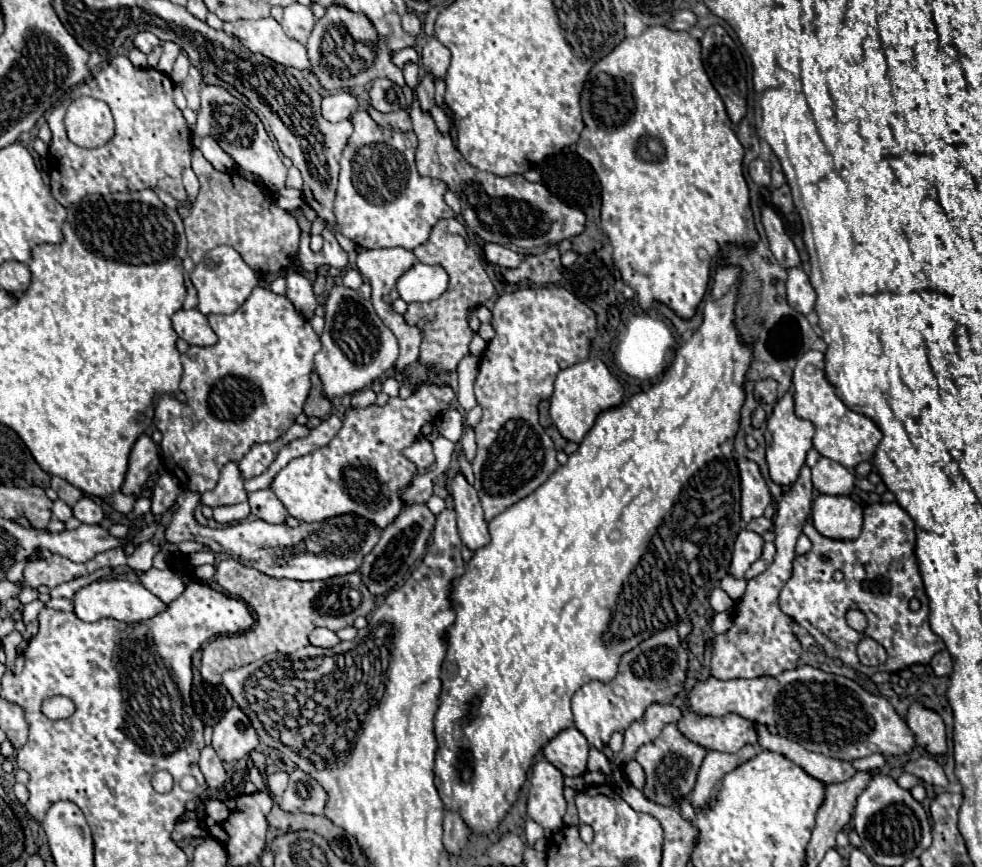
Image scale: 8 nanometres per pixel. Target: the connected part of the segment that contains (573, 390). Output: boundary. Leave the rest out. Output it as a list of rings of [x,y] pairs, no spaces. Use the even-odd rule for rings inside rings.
[[[589,359],[585,363],[571,365],[557,375],[555,391],[551,397],[551,419],[559,429],[559,433],[563,435],[563,439],[581,443],[583,437],[593,427],[597,415],[601,411],[621,405],[621,401],[623,401],[621,383],[609,373],[609,369],[601,359]]]

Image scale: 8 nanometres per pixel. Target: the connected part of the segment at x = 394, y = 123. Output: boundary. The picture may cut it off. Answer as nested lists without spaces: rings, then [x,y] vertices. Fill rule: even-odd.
[[[367,109],[371,119],[381,125],[381,127],[391,127],[391,129],[399,129],[399,131],[411,131],[411,117],[409,113],[403,111],[395,111],[395,113],[379,113],[375,109]]]

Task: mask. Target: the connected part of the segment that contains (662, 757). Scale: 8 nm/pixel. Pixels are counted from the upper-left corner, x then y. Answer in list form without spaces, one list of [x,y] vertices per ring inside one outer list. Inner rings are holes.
[[[675,723],[667,725],[661,735],[643,745],[639,751],[637,751],[637,761],[639,765],[643,767],[645,771],[645,787],[643,787],[643,795],[657,803],[657,805],[663,805],[663,807],[675,807],[679,805],[679,801],[687,799],[687,795],[693,791],[695,787],[695,779],[697,779],[697,773],[699,773],[699,767],[701,767],[701,761],[703,757],[707,755],[707,749],[689,741],[679,729]]]

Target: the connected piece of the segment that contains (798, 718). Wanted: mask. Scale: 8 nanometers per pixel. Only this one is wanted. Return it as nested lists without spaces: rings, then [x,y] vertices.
[[[809,665],[783,671],[777,677],[729,681],[709,677],[707,681],[699,681],[687,693],[685,705],[697,715],[721,717],[737,713],[759,725],[775,725],[781,737],[797,741],[809,751],[843,761],[853,761],[873,753],[905,755],[915,747],[913,731],[885,697],[865,691],[853,679],[825,673]]]

